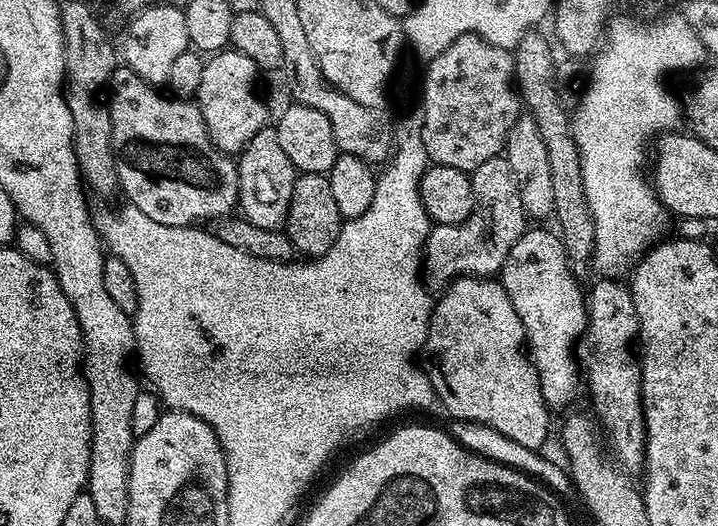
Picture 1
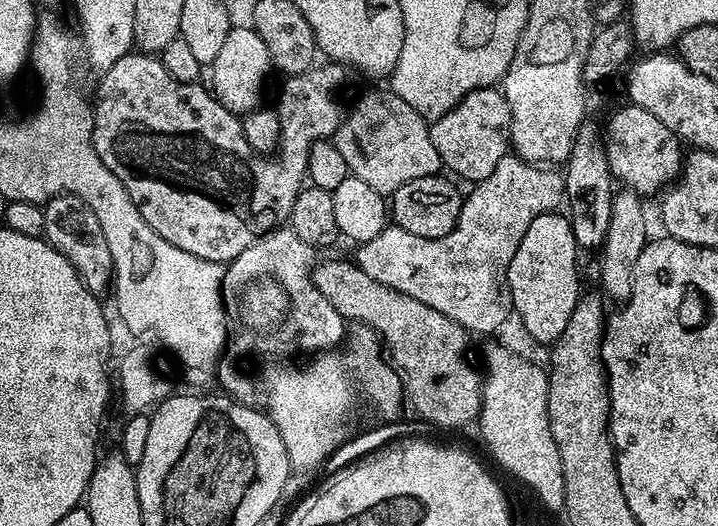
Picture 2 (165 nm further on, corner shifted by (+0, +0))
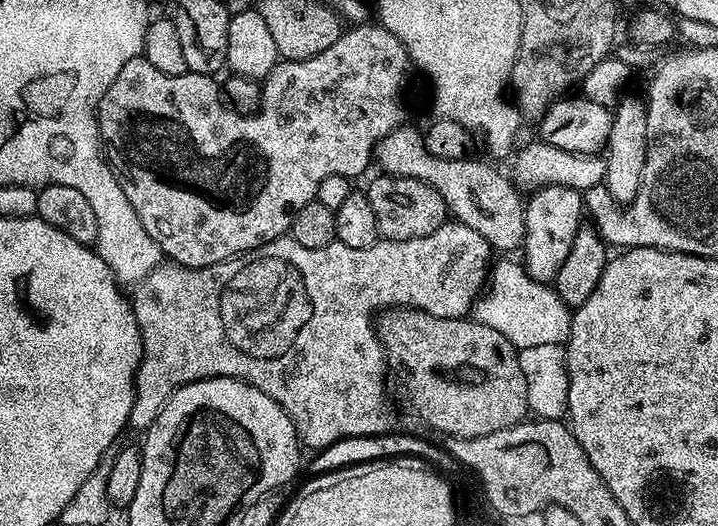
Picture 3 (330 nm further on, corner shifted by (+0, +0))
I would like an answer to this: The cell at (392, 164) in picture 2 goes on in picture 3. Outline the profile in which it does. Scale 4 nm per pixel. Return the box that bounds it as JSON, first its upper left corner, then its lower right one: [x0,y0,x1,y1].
[375,126,526,254]

